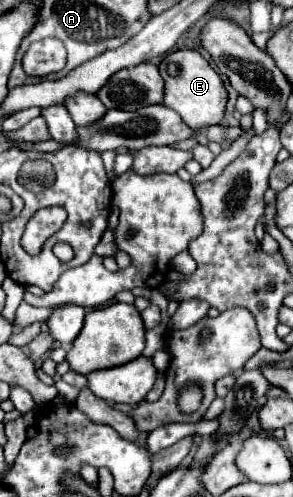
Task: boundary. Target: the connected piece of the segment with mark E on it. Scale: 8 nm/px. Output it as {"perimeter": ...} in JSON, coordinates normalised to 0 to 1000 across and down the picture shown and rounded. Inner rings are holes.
{"perimeter":[[[597,101],[556,117],[543,129],[543,145],[563,161],[563,201],[556,209],[584,221],[597,221],[618,241],[659,258],[686,262],[727,249],[754,249],[768,233],[768,209],[775,209],[775,181],[754,161],[754,153],[713,133],[713,125],[672,105],[672,101]]]}

